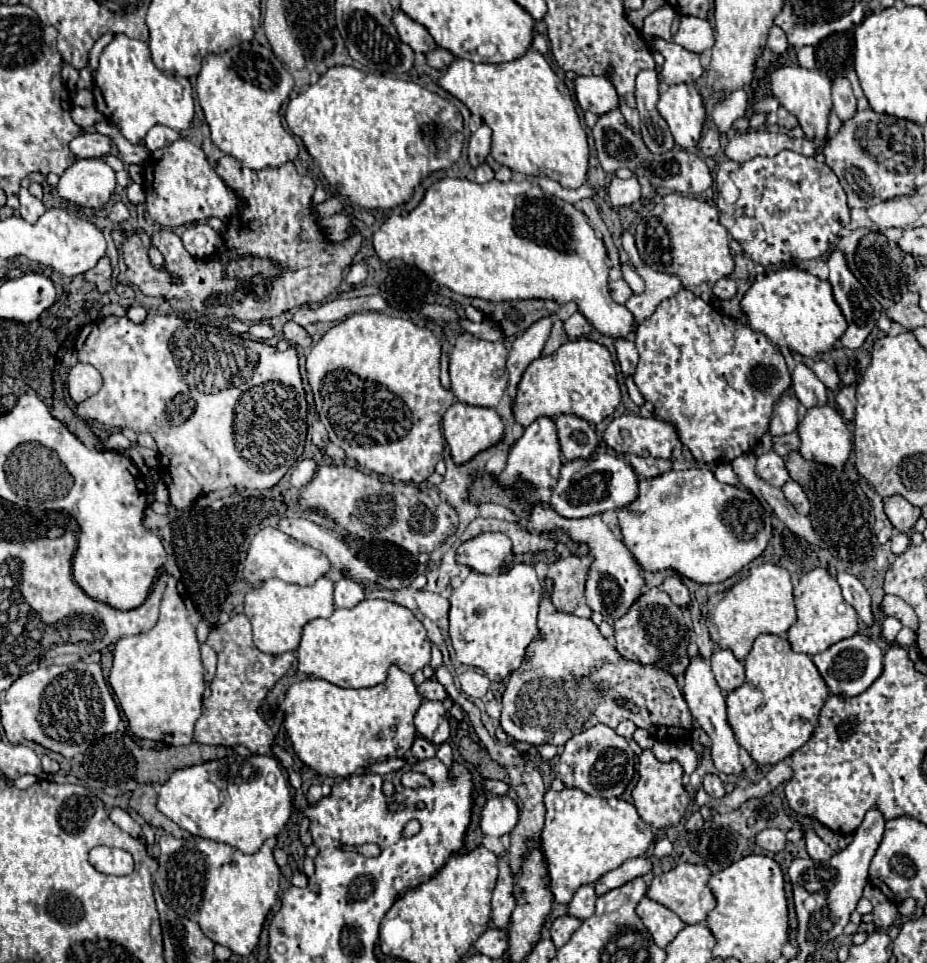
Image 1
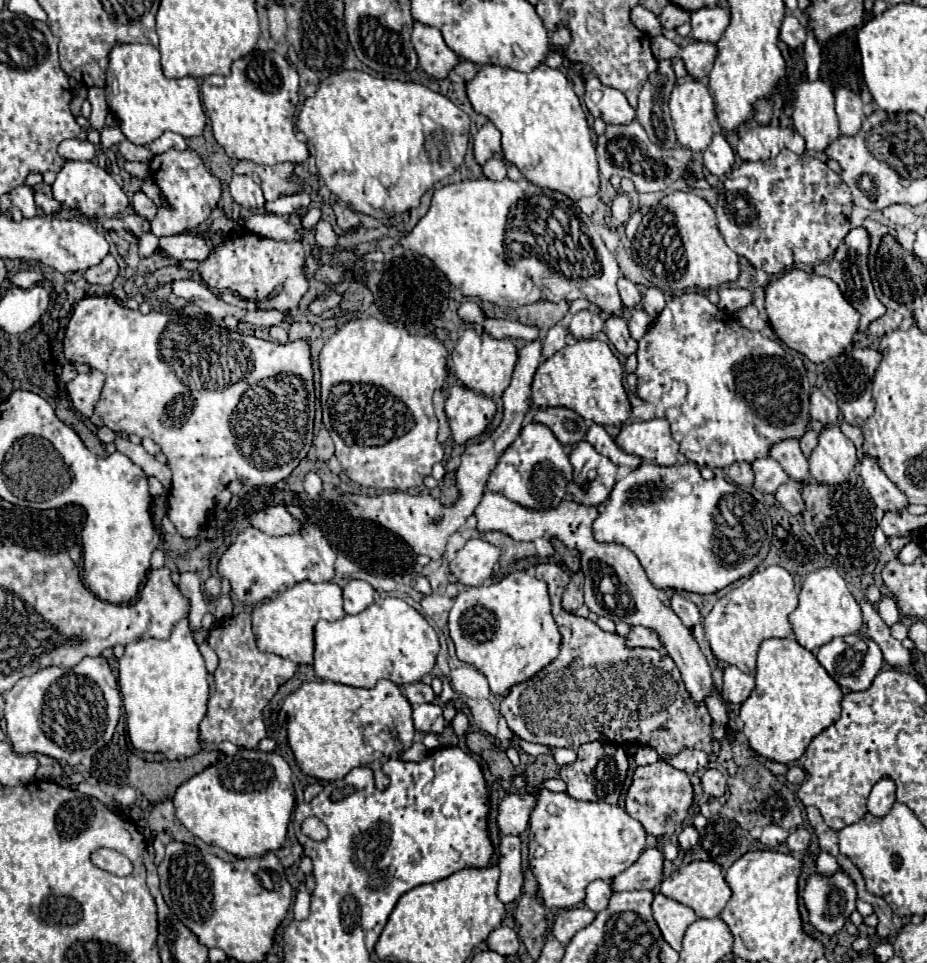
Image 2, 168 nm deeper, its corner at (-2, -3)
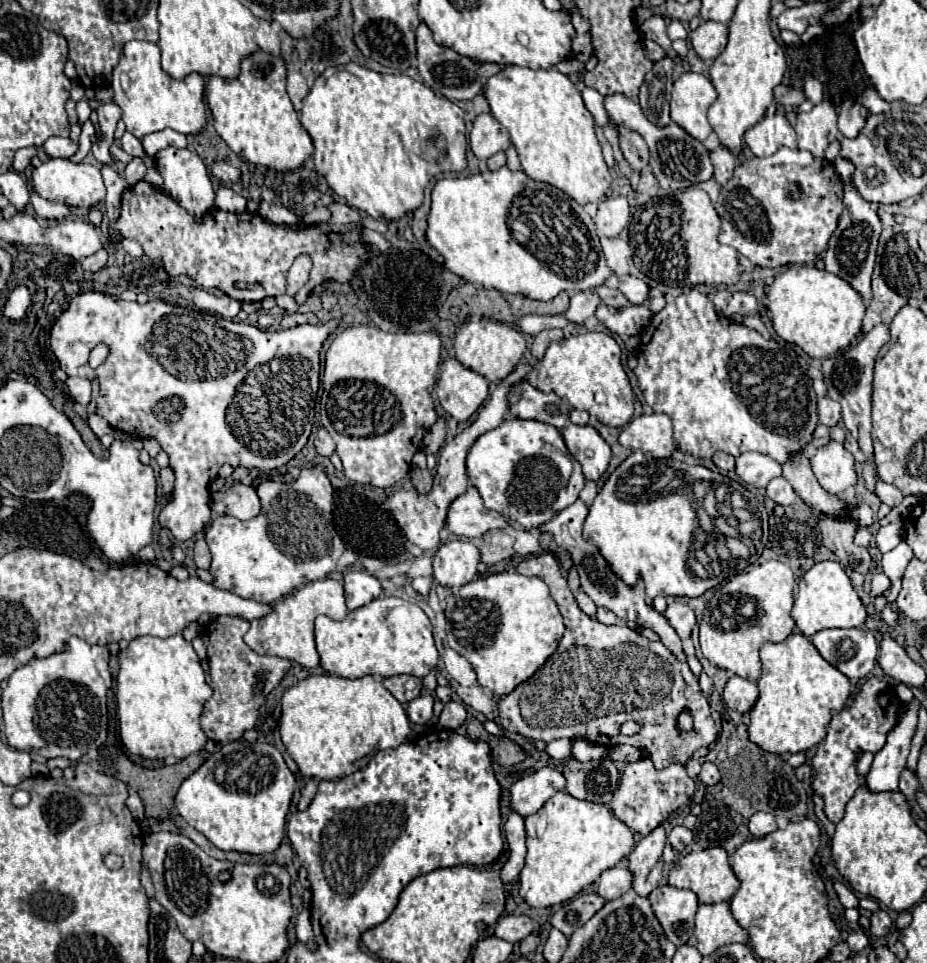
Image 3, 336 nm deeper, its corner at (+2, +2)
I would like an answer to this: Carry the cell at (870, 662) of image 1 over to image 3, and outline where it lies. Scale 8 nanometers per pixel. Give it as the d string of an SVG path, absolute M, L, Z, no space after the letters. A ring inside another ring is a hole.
M824 629L810 637L818 653L848 679L862 679L872 673L878 655L878 641L866 629Z

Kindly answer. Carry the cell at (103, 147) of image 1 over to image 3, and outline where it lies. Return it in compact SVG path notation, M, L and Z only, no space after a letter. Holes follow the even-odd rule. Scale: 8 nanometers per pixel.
M52 137L44 143L44 151L50 157L72 157L78 151L78 143L70 137Z

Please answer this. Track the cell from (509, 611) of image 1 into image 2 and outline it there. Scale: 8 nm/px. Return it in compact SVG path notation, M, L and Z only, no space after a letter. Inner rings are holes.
M512 572L500 582L488 586L484 584L476 588L464 588L454 598L454 606L450 610L450 638L456 644L456 656L462 662L478 668L486 676L492 694L500 696L506 696L512 686L526 682L544 666L548 666L560 654L562 644L560 630L550 612L548 586L544 584L544 580L538 580L526 572Z

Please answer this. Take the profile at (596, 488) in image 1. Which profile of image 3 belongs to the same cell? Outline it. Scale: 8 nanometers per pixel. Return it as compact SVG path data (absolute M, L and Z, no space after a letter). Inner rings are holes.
M566 425L562 431L570 455L582 465L582 473L588 481L600 481L610 463L610 447L598 435L594 427L588 425Z

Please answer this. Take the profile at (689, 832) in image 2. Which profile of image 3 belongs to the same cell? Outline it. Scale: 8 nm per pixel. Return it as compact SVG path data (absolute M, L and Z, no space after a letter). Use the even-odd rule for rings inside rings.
M674 827L668 835L668 843L674 847L674 851L684 851L686 845L692 843L692 831L686 827Z

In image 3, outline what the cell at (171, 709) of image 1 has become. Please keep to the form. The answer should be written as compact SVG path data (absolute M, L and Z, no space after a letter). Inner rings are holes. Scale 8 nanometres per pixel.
M172 635L166 639L160 637L136 637L130 641L130 645L118 653L120 671L116 677L116 703L118 703L118 719L120 719L120 739L124 747L134 753L148 759L166 759L168 755L174 755L176 759L184 759L190 753L196 753L204 749L204 743L208 741L202 727L200 727L200 713L204 703L210 699L212 689L206 683L204 669L200 665L200 659L192 647L182 635Z

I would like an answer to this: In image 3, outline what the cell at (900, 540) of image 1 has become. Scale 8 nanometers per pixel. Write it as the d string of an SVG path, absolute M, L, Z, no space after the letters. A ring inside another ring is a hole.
M896 521L896 523L888 523L884 527L880 527L880 531L874 535L876 539L876 547L886 553L886 551L892 551L902 539L904 539L904 529L902 529L902 523Z

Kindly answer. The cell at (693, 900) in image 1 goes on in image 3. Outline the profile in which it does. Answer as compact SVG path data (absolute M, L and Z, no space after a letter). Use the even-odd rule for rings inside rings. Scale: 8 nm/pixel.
M712 847L712 849L704 849L704 851L698 851L698 853L688 853L686 857L682 857L670 869L668 885L676 887L676 889L690 889L698 895L698 901L702 905L714 905L714 903L728 901L738 891L740 883L730 869L728 853L722 847Z

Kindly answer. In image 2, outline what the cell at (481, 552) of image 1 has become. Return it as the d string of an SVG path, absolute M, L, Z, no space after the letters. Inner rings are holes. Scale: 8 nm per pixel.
M468 540L456 558L448 564L450 572L464 586L482 586L490 578L494 564L498 562L500 550L484 540Z

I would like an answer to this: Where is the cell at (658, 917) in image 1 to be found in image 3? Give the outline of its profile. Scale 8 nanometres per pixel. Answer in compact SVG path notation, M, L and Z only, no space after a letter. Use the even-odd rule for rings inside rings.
M660 885L650 893L650 903L666 937L676 945L684 945L694 931L694 915L698 897L692 891Z

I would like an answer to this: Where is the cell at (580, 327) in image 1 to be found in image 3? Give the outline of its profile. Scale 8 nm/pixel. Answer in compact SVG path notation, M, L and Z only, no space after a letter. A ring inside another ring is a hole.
M580 291L580 293L572 295L570 307L564 313L564 317L568 321L576 323L576 325L582 325L582 323L586 323L594 315L594 311L596 311L598 305L600 305L600 297L596 293L592 293L592 291Z

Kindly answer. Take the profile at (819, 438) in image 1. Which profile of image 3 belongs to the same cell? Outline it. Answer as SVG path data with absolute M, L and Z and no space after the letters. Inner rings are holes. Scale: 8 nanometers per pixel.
M830 441L828 445L818 447L810 459L810 465L822 489L830 495L840 495L856 483L854 457L838 441Z

